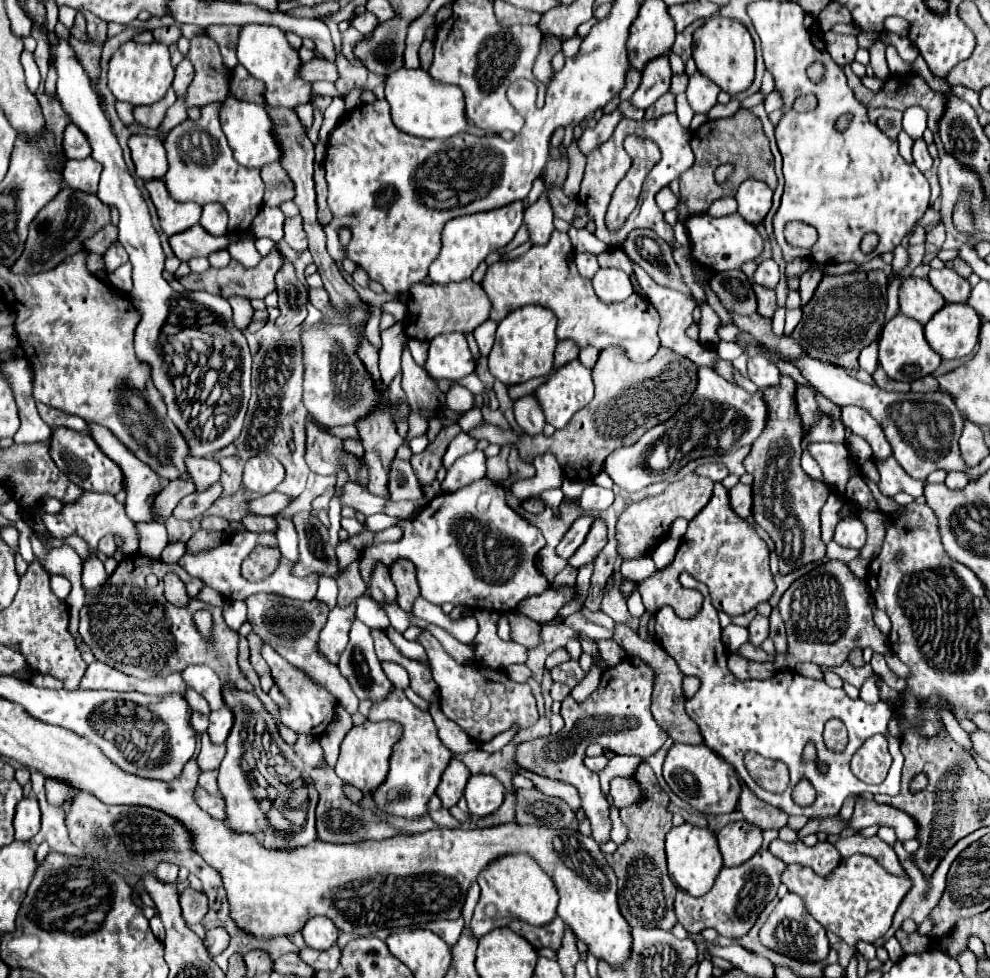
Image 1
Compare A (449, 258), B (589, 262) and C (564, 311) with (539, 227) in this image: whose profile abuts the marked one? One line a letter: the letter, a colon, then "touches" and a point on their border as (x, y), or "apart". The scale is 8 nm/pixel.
A: touches (523, 215)
B: apart
C: touches (547, 241)

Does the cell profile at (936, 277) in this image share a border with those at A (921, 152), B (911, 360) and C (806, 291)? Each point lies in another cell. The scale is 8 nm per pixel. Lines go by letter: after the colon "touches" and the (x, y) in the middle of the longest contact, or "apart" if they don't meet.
A: apart
B: apart
C: apart

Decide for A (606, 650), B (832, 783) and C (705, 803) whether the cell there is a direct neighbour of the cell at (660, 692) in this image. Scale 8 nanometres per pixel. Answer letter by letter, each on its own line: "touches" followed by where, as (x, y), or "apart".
A: touches (620, 646)
B: touches (694, 721)
C: touches (687, 743)

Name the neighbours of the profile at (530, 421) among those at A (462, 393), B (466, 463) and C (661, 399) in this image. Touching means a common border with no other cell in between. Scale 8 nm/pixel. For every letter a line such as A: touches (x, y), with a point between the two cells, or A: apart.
A: apart
B: apart
C: touches (531, 435)

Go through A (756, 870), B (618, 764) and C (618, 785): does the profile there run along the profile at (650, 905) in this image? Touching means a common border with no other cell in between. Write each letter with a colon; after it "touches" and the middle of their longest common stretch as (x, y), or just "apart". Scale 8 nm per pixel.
A: touches (673, 906)
B: touches (636, 768)
C: touches (640, 793)

